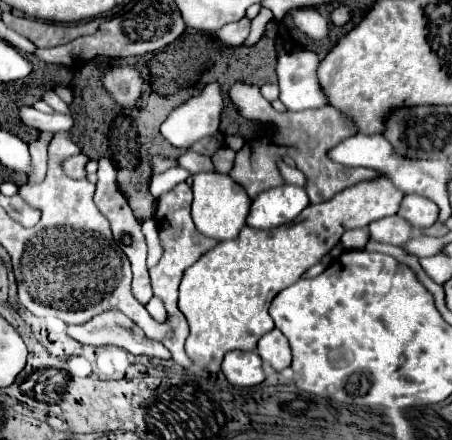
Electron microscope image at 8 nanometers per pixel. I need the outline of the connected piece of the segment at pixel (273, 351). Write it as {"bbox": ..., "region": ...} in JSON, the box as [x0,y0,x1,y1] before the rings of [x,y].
{"bbox":[256,329,292,371],"region":[[[272,329],[272,331],[266,333],[264,337],[260,337],[256,351],[258,351],[258,355],[262,357],[262,361],[270,363],[276,371],[286,369],[286,367],[290,367],[290,363],[292,363],[288,339],[286,339],[278,329]]]}

